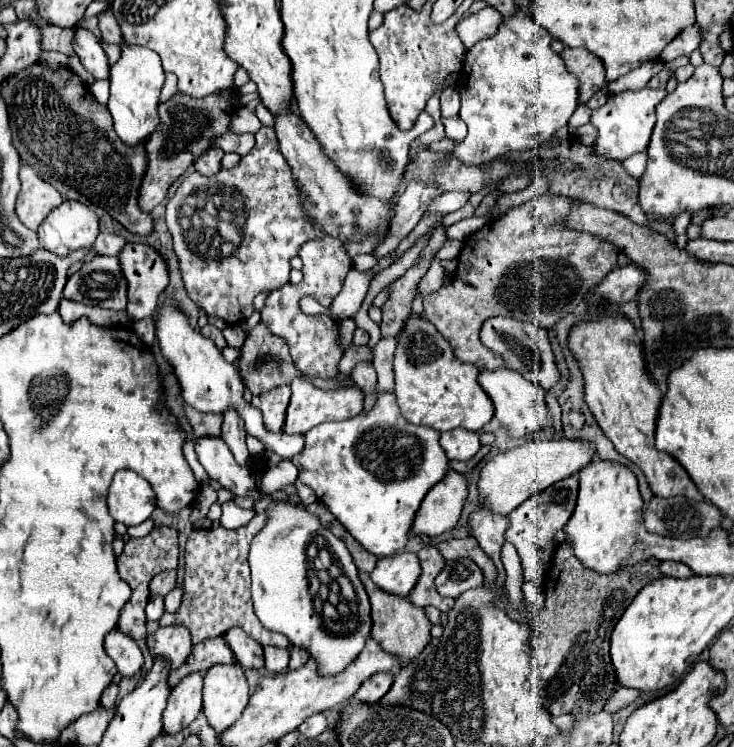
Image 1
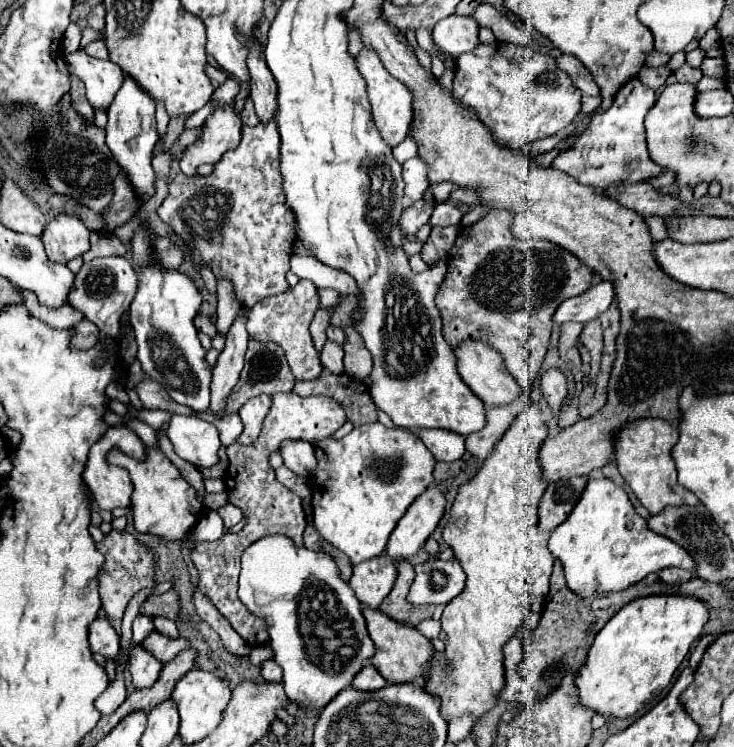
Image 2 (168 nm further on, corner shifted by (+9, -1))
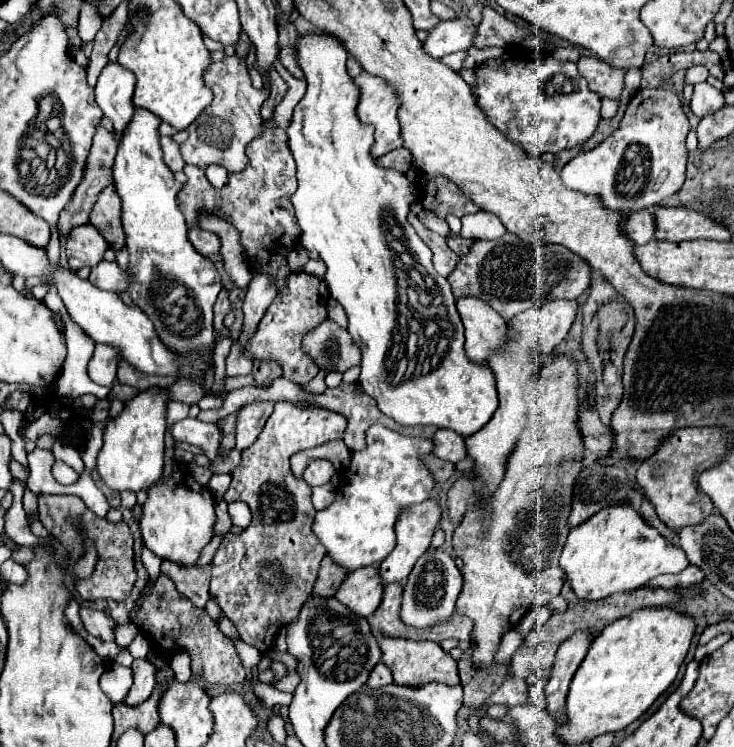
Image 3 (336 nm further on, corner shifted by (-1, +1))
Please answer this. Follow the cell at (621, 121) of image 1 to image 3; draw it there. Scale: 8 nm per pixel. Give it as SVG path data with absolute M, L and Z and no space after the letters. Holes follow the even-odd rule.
M641 89L631 101L619 123L619 127L603 139L595 149L583 151L573 157L561 169L563 183L579 193L597 193L603 197L607 209L617 209L623 213L639 211L651 205L659 205L677 193L685 181L685 165L687 165L687 147L685 139L689 133L689 121L683 111L679 97L667 89Z

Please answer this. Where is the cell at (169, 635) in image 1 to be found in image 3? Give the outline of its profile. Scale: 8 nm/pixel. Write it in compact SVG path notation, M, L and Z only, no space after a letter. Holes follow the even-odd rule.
M135 659L131 667L135 673L135 681L125 699L125 705L129 705L129 707L139 705L145 699L149 699L155 683L157 683L157 667L153 663L149 663L149 659Z

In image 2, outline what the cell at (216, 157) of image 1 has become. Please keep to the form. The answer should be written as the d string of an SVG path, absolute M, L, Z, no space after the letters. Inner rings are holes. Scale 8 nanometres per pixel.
M219 105L205 119L199 139L187 147L181 159L181 171L195 175L203 163L219 163L225 151L235 149L241 141L241 115L235 113L233 105Z

